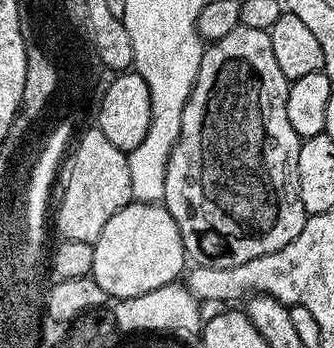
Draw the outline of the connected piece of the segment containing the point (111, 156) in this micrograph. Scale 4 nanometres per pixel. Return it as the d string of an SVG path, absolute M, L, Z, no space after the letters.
M90 125L82 136L77 136L68 155L68 165L69 161L70 172L62 187L62 200L58 203L58 212L53 212L52 219L58 222L62 239L94 244L100 233L104 233L104 225L108 225L116 212L124 210L134 199L132 177L128 173L128 155L112 145L112 141L104 137L97 125Z

